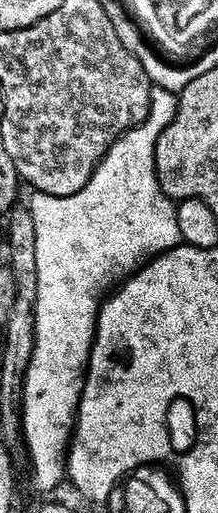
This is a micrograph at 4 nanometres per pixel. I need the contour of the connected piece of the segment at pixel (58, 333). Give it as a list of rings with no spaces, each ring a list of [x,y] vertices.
[[[153,87],[146,118],[123,132],[108,147],[82,190],[65,196],[33,191],[26,205],[26,211],[34,222],[37,300],[33,314],[33,353],[23,374],[21,433],[22,444],[28,447],[28,460],[32,463],[32,484],[40,492],[54,491],[66,476],[66,453],[76,422],[76,407],[80,405],[80,392],[84,389],[88,355],[92,352],[92,340],[96,337],[96,314],[106,293],[117,281],[148,263],[153,256],[168,252],[181,243],[177,205],[160,188],[156,177],[158,134],[174,122],[177,110],[177,93]]]

